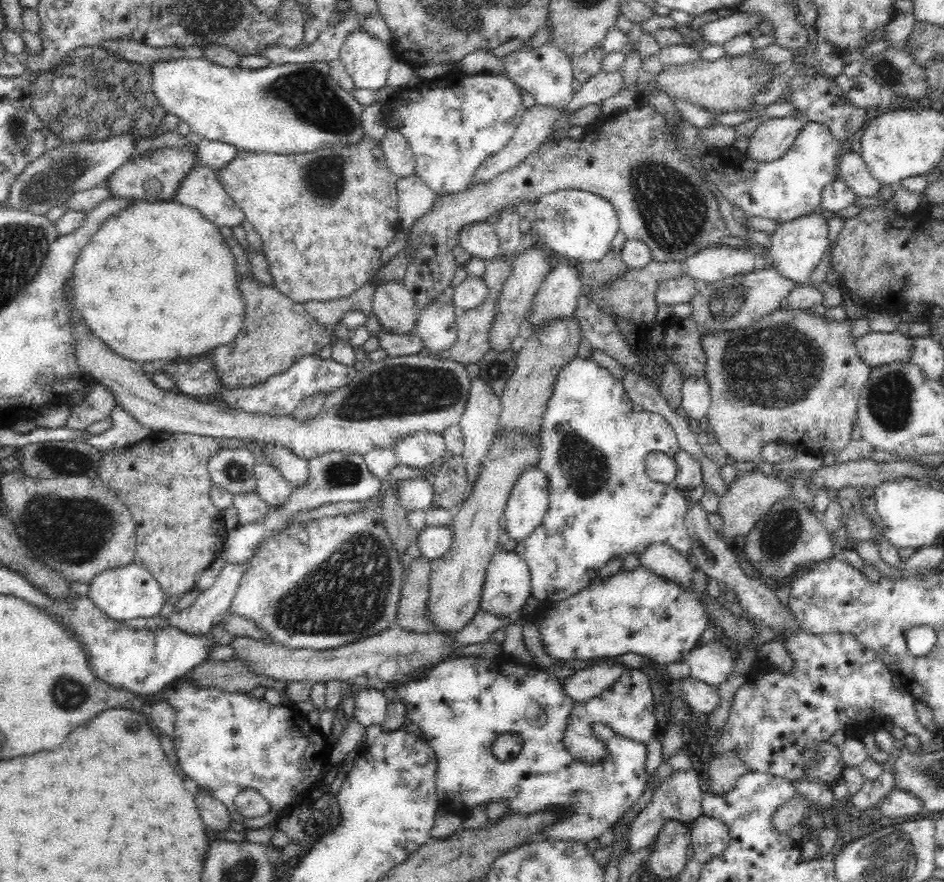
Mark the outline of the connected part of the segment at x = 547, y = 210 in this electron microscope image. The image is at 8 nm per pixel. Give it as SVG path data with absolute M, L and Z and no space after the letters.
M562 190L541 197L531 214L533 233L537 242L553 251L556 260L577 260L581 263L602 259L611 249L619 223L608 201L582 190Z

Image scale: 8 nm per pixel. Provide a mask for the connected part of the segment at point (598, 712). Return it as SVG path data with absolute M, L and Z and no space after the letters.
M639 669L627 671L612 686L589 702L575 704L564 737L564 746L574 757L582 757L590 763L605 758L605 743L592 735L593 725L609 727L616 734L639 743L651 745L655 742L660 729L654 717L654 700L647 676Z

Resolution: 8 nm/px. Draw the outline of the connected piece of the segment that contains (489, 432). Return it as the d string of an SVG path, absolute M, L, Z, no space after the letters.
M476 375L471 382L472 390L470 390L470 398L466 404L466 410L460 418L460 427L464 433L464 443L466 443L466 450L464 450L463 458L465 459L466 471L468 471L468 491L464 494L464 499L469 495L469 490L477 477L477 468L480 462L486 458L488 449L490 448L493 436L498 431L498 420L502 414L502 403L500 397L492 392L488 383L484 379L480 379L480 375Z

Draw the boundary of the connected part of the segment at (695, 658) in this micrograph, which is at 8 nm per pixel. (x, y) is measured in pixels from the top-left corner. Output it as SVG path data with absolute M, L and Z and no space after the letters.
M718 640L694 647L694 650L687 656L686 662L690 665L690 677L716 686L730 678L735 668L732 654Z

